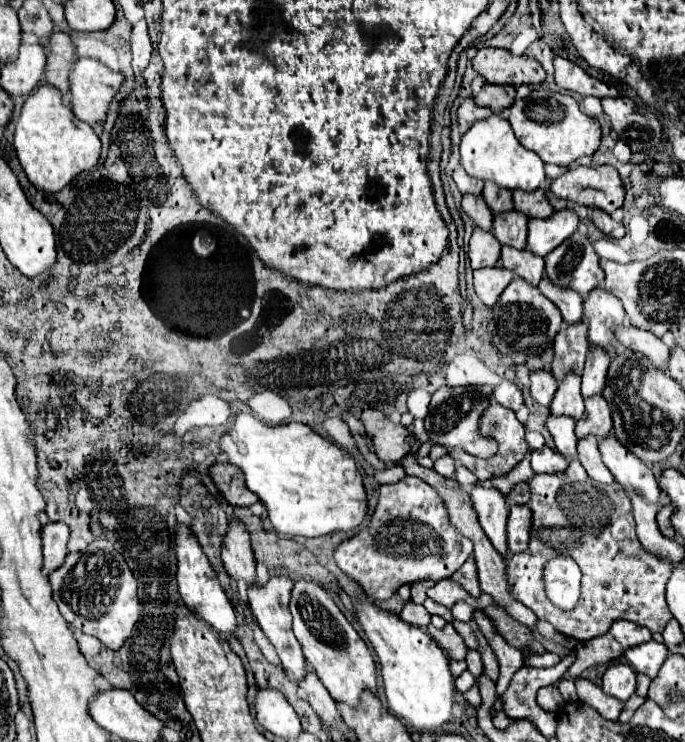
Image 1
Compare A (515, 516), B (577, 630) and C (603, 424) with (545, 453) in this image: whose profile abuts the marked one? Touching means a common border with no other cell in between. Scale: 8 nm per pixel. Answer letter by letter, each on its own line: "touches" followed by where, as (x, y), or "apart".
A: apart
B: touches (554, 472)
C: apart

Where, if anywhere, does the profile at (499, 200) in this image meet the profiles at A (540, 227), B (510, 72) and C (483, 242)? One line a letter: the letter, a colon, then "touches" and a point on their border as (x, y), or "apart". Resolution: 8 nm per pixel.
A: apart
B: apart
C: apart

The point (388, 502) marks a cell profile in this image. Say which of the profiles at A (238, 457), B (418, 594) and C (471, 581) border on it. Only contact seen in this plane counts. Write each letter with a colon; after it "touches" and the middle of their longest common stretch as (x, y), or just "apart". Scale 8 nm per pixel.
A: touches (359, 527)
B: touches (423, 580)
C: touches (461, 565)

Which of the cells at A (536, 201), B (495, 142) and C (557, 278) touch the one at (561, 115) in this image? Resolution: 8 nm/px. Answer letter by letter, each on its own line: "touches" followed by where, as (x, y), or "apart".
A: apart
B: touches (522, 144)
C: apart

